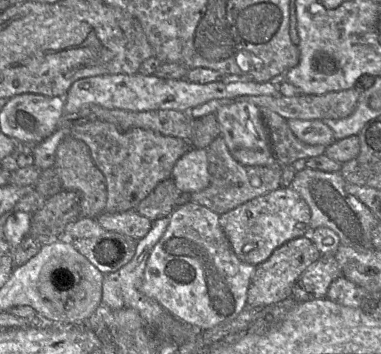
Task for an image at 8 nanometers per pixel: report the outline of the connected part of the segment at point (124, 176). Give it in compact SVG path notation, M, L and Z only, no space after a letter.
M80 119L68 127L68 135L83 141L95 166L106 180L105 211L120 213L137 205L162 181L171 178L176 162L192 148L187 140L166 136L152 130L135 128L123 131L99 119Z

